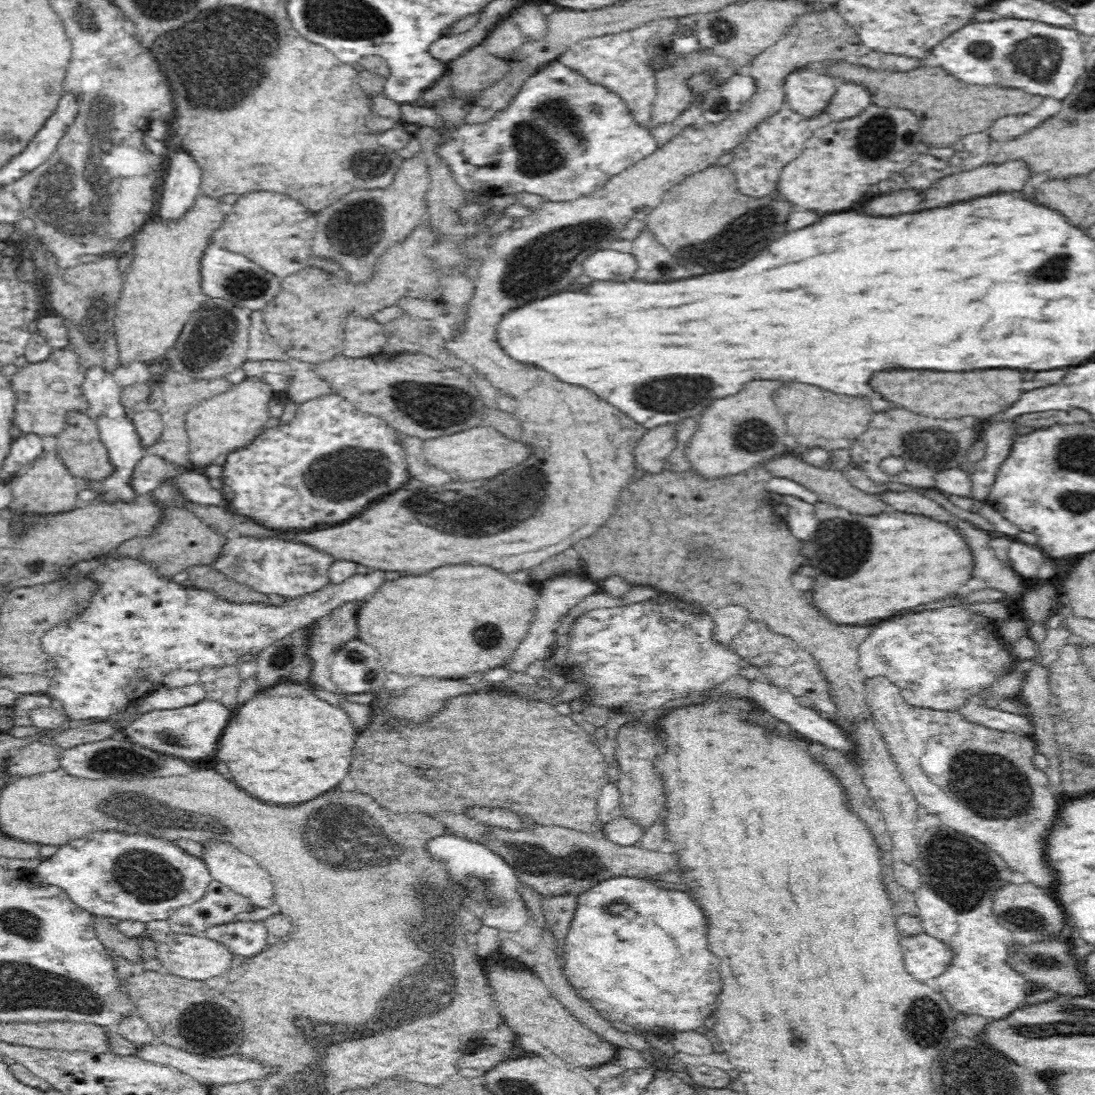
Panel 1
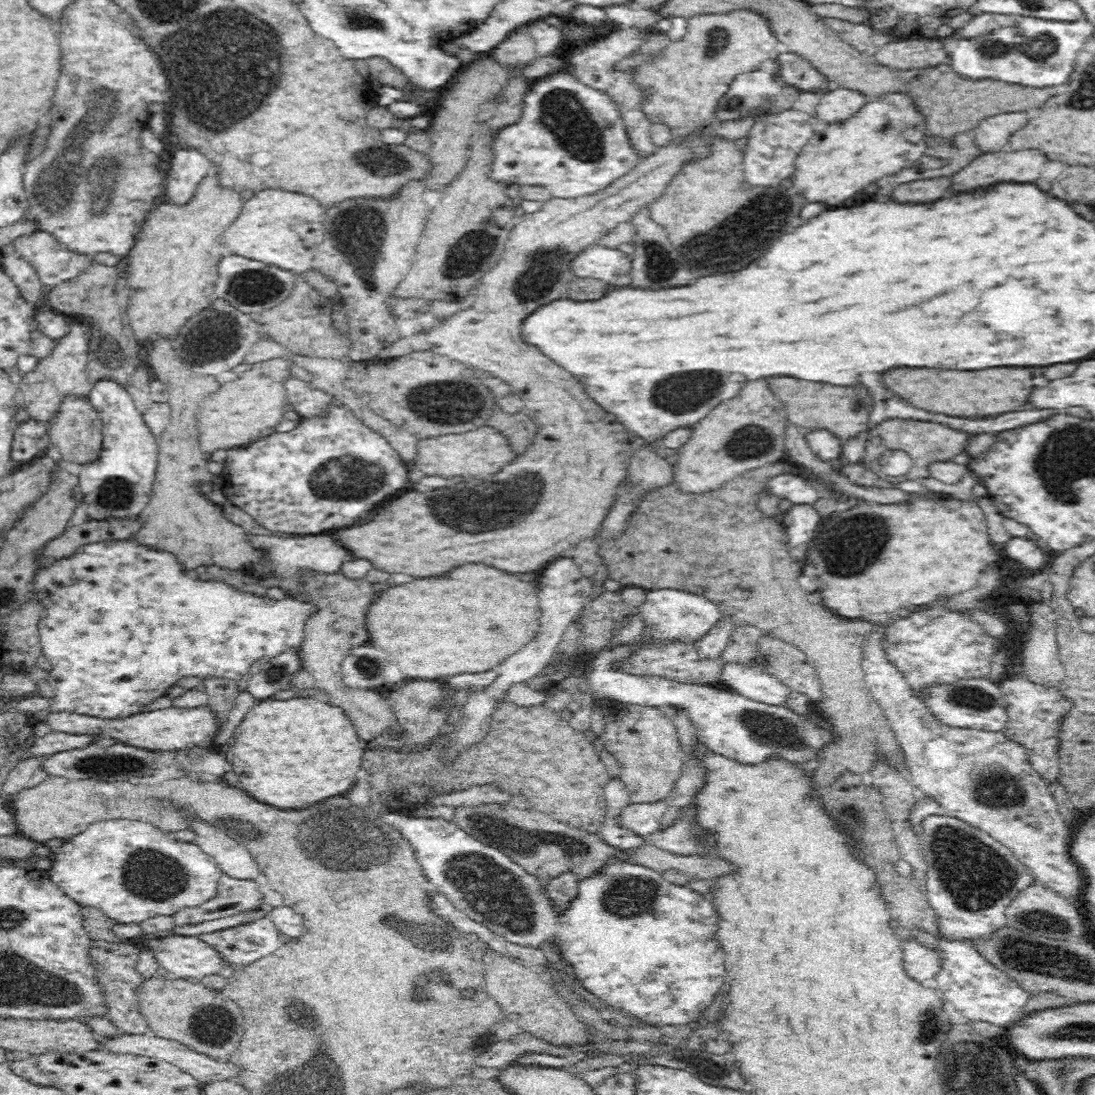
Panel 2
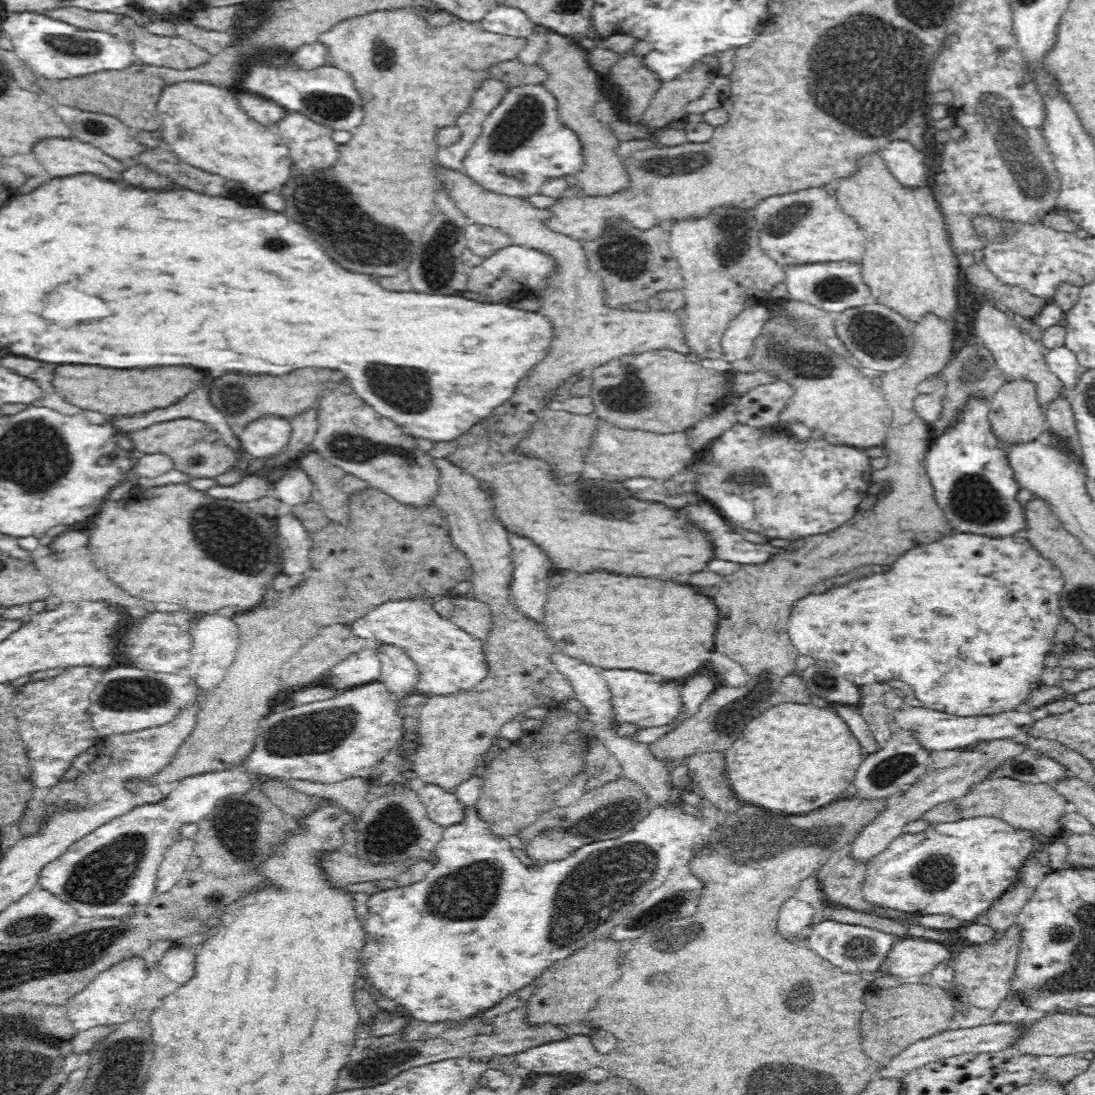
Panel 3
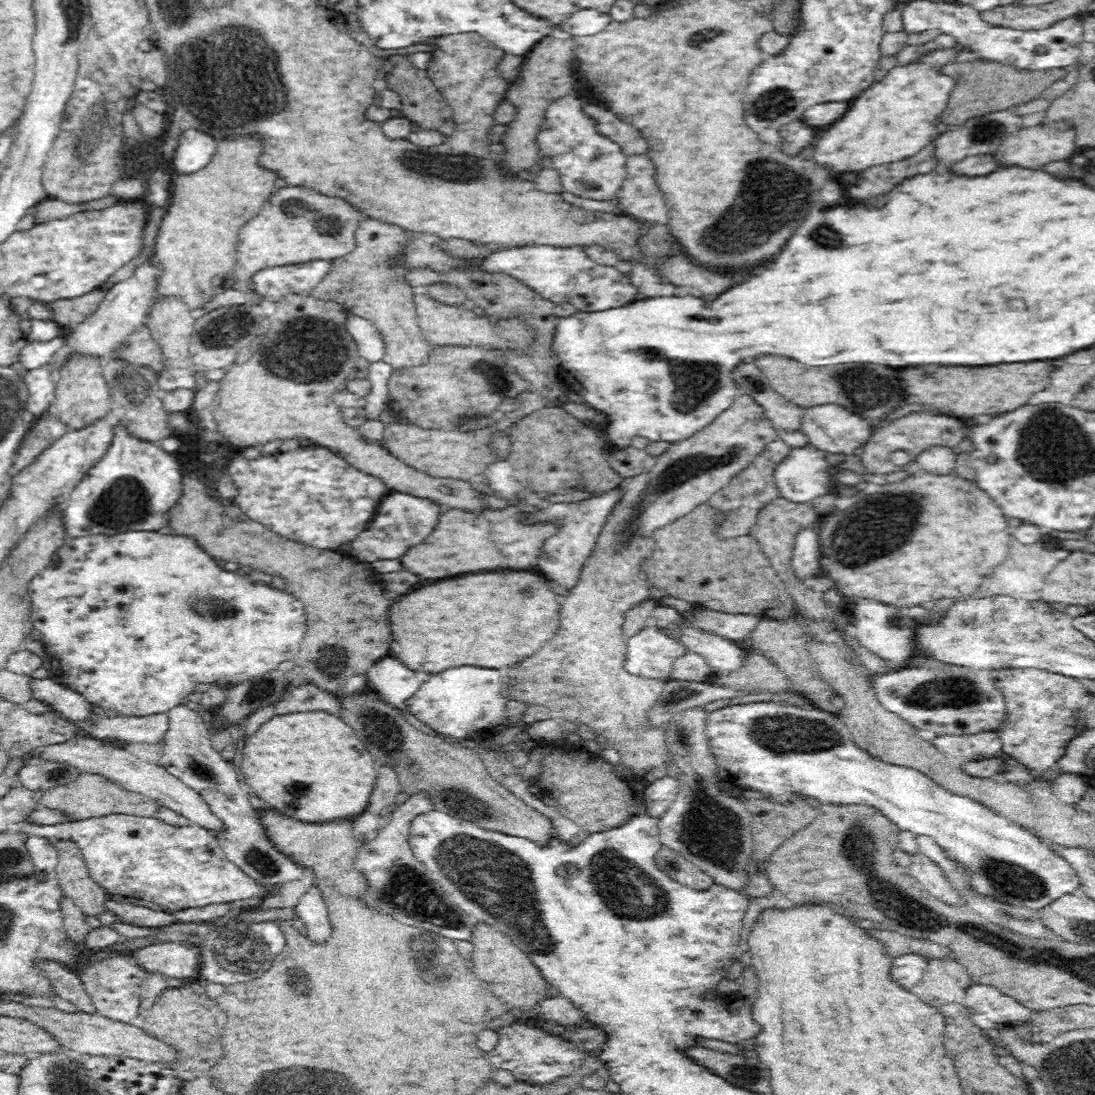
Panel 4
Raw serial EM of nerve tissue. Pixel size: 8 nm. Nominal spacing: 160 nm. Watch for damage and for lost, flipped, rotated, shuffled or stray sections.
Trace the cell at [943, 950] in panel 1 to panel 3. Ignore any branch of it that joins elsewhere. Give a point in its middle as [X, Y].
[176, 964]

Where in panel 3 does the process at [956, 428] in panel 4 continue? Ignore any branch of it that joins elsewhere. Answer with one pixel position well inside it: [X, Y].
[180, 440]

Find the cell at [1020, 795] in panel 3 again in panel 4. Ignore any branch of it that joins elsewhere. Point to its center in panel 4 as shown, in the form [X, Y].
[90, 796]

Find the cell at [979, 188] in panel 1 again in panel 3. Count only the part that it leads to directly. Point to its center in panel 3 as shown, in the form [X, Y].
[59, 158]

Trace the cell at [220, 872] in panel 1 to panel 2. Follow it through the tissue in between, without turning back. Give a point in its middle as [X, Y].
[236, 861]

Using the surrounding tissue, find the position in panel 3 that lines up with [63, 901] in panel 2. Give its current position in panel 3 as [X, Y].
[1031, 901]

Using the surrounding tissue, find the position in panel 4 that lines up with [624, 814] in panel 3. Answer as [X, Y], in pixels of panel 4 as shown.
[470, 814]

